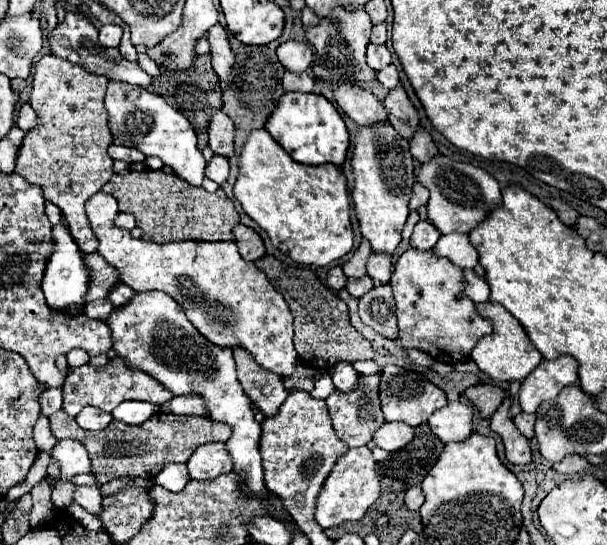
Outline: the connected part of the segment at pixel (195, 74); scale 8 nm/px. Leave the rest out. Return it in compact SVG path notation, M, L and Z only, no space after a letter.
M208 54L198 56L196 62L194 62L194 66L192 66L192 70L186 70L186 72L174 72L174 70L168 70L168 68L160 66L160 76L152 80L152 84L148 86L148 90L164 96L164 100L170 106L174 106L176 110L180 110L190 120L190 124L194 126L196 136L198 136L198 148L202 150L208 144L208 132L206 130L208 130L210 116L212 116L212 112L216 112L218 108L222 108L220 78L212 70L210 56Z

